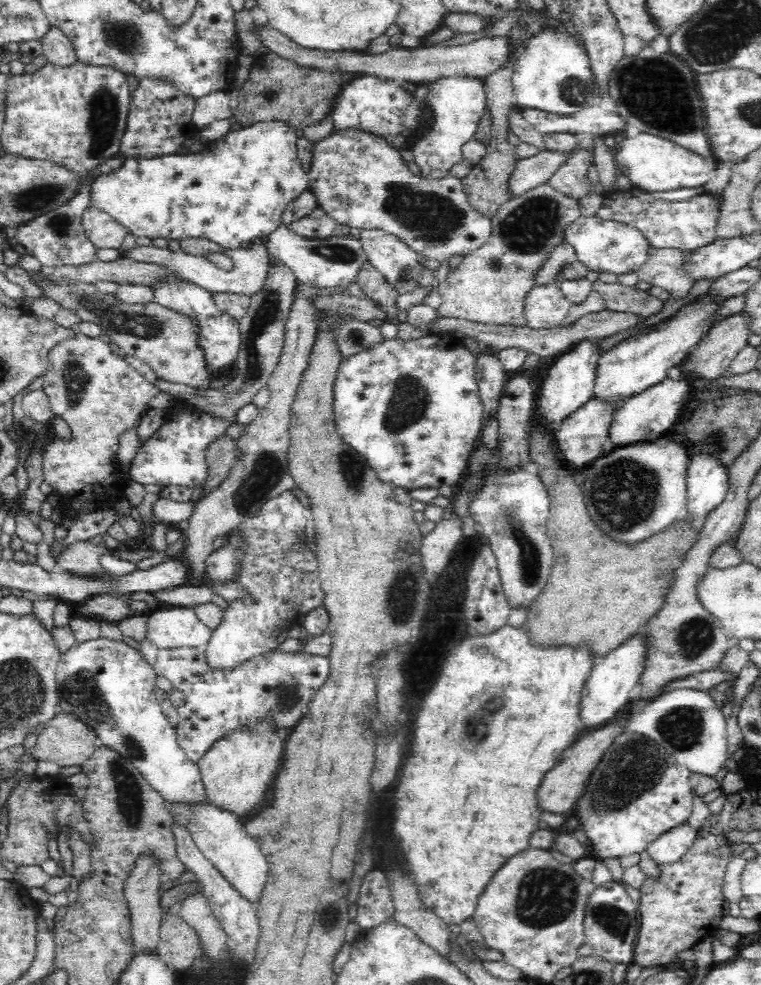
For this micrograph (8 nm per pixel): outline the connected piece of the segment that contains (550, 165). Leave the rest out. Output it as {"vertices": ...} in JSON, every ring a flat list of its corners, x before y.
{"vertices":[[542,150,532,157,516,160,508,177,508,195,519,198,522,194,546,184,566,160,559,152]]}

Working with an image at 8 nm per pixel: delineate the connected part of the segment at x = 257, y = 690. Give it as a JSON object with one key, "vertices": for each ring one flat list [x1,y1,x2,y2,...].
{"vertices":[[174,647,173,649,159,649,157,652,156,663,153,665,153,668,157,672,157,675,166,678,166,681,170,682,172,688,177,688,178,691,184,696,186,696,186,704,181,707,178,707,178,726,175,728,176,739,179,747,185,752,185,755,188,757,190,762,193,762,194,765,197,764,198,760,208,752,208,750,214,748,214,746,223,739,238,733,239,731,254,731,262,722,269,722,269,724,276,729,280,730,294,730,297,726,298,721,309,712,309,705,312,701,312,698,318,693,318,690,323,686,328,674,330,674,330,661,327,660,327,657,322,656,312,656,311,654,304,653,291,653,290,651,282,651,282,649,272,649,271,651,264,651,259,655,254,655,252,658,246,659,246,662,234,666,234,668,213,668,209,666,208,653,206,653,206,647]]}

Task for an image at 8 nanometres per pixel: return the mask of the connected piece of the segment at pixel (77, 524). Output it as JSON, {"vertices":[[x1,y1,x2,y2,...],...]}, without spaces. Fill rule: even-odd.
{"vertices":[[102,508,93,510,92,512,84,512,76,515,71,519,68,532,63,540,58,544,50,547,50,556,55,558,55,554,59,553,67,544,75,541,85,541,86,539,105,534,109,527,118,522,118,514,114,508]]}

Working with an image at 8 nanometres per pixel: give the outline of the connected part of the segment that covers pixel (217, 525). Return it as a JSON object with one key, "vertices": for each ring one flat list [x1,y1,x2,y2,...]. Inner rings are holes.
{"vertices":[[296,281,294,306,285,327,284,346,278,364,267,382,269,402,264,408,258,409,258,416,235,439,235,459,230,472,210,494,199,499,188,518,188,529,182,531,186,545,183,558,190,565,193,584,201,584,201,580,206,577,205,560,215,551,212,542,217,536,227,536,242,519,254,516,265,502,295,487,287,463,291,404,319,334,313,319,316,310,309,300,314,295,323,295,328,291,308,288]]}

